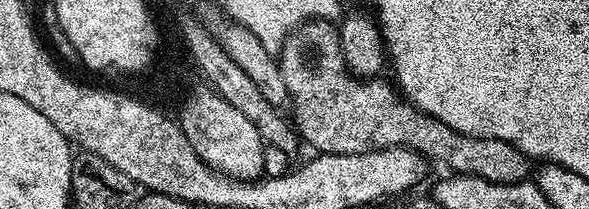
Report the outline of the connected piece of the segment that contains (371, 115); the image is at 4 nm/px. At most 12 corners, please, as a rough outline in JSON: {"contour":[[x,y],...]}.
{"contour":[[334,22],[277,52],[293,126],[325,154],[408,147],[455,175],[522,183],[509,141],[456,135],[348,71]]}

